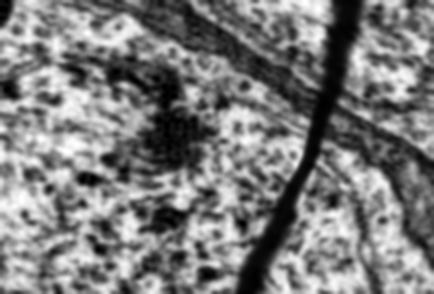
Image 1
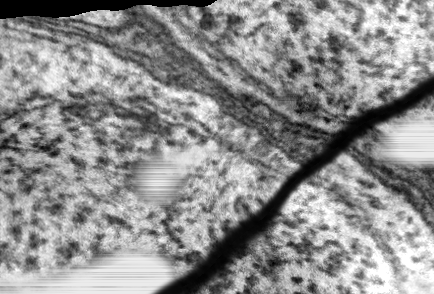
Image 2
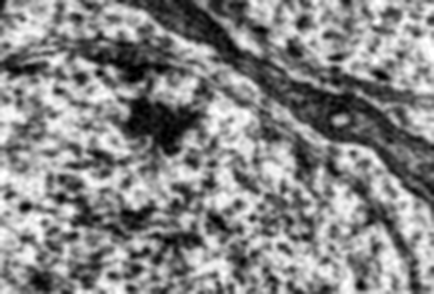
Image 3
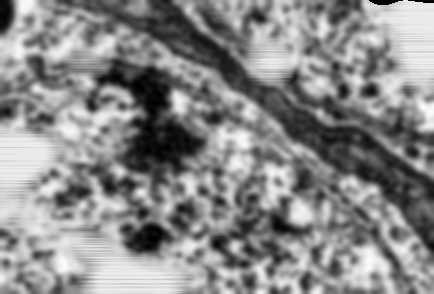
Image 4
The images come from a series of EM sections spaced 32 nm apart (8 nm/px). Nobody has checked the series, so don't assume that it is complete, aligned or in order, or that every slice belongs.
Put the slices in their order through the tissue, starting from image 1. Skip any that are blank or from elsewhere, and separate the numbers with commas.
1, 4, 3, 2

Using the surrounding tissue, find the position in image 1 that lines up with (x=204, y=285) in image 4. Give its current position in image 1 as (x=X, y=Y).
(x=227, y=263)

